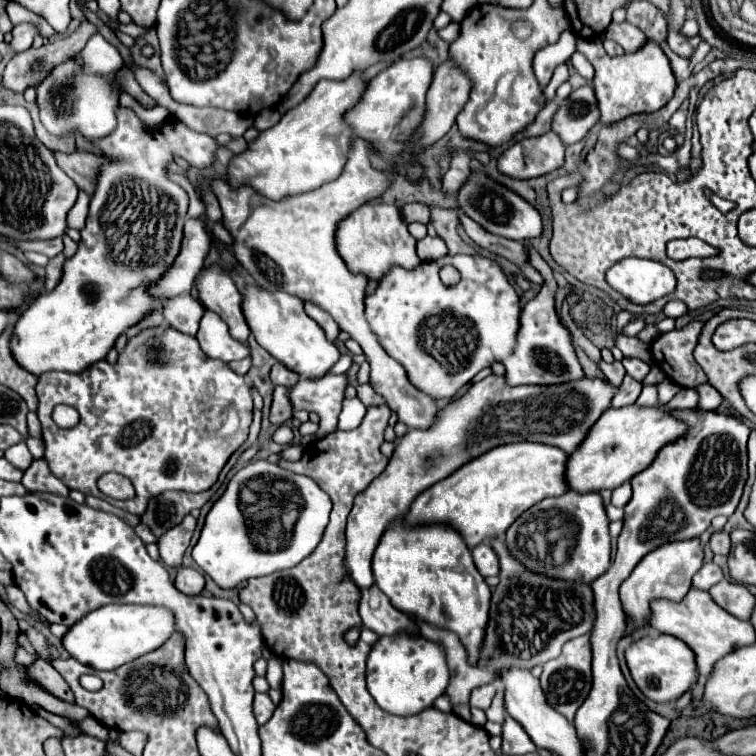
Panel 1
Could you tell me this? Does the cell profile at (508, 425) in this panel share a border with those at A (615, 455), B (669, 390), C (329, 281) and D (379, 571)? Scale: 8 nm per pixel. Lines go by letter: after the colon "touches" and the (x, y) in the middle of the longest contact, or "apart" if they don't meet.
A: touches (589, 429)
B: apart
C: touches (428, 426)
D: touches (377, 547)

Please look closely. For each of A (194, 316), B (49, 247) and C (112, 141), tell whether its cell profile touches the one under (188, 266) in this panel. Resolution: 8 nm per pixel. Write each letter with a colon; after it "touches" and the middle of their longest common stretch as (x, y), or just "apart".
A: touches (174, 296)
B: apart
C: touches (175, 257)

